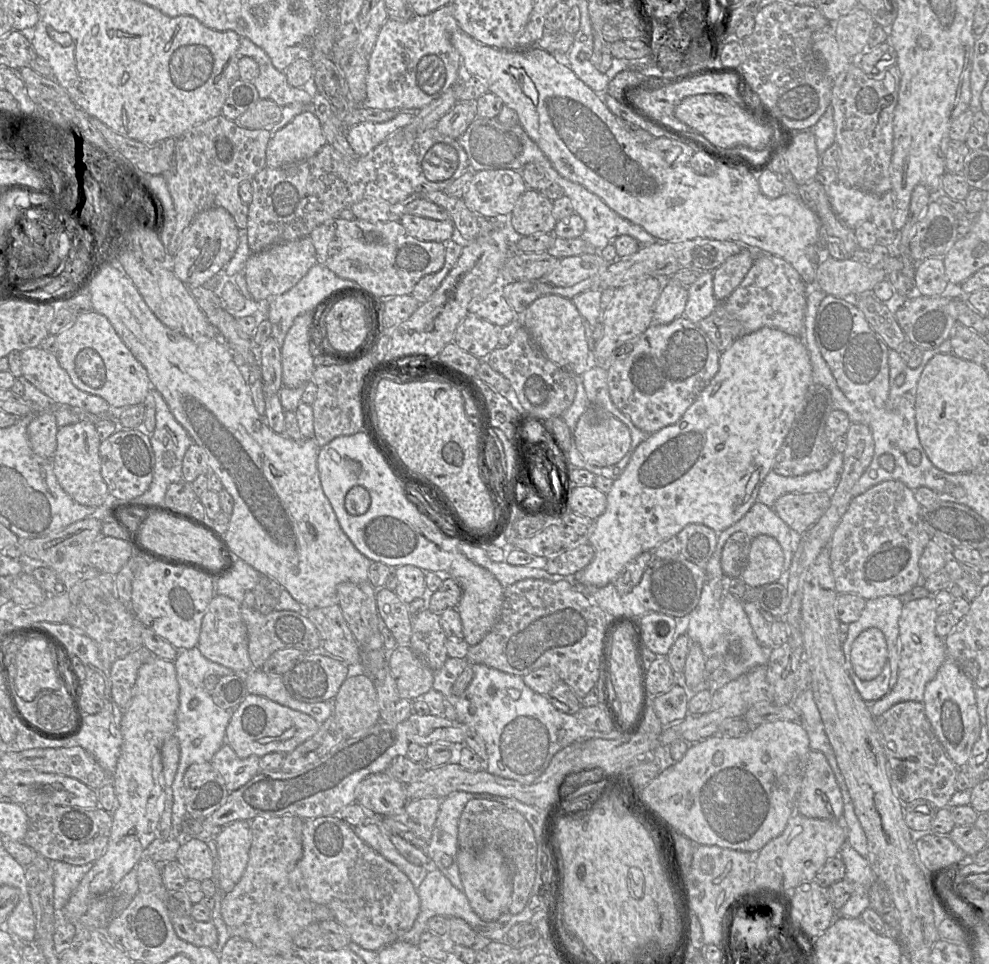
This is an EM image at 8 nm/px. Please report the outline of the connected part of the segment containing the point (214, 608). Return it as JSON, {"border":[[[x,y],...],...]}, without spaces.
{"border":[[[214,595],[203,616],[196,646],[208,660],[237,672],[249,672],[253,665],[248,654],[247,628],[241,616],[241,604],[224,595]]]}

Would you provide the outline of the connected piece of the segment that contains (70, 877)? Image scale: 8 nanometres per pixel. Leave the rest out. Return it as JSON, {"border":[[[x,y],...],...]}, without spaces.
{"border":[[[49,861],[53,871],[53,906],[58,912],[67,904],[82,878],[92,868],[93,863],[78,866],[62,861]]]}

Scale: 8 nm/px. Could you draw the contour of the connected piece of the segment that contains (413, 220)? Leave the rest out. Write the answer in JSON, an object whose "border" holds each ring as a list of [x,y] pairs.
{"border":[[[403,213],[398,220],[411,236],[422,241],[445,242],[455,231],[451,219],[440,221]]]}

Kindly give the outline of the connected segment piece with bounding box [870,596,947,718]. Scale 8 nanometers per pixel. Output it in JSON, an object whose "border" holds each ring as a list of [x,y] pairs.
{"border":[[[933,596],[904,603],[899,617],[897,681],[888,694],[870,704],[870,711],[874,718],[900,702],[923,703],[926,685],[935,677],[938,669],[947,659],[944,639],[940,638],[935,630],[937,616]]]}

